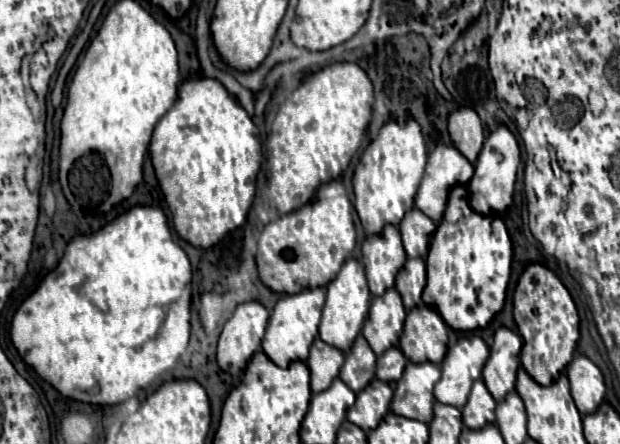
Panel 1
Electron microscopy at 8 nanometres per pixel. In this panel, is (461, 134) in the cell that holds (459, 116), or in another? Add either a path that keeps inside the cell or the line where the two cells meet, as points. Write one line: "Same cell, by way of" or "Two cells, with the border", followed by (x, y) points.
Same cell, by way of (461, 126)

